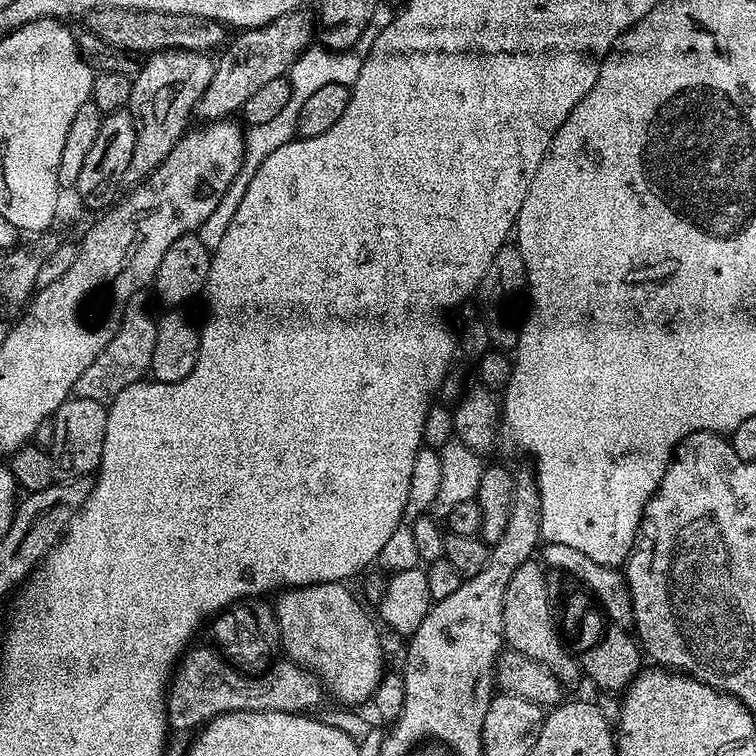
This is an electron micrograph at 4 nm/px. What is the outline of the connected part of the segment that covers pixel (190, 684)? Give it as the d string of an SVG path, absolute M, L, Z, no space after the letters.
M196 647L187 649L166 689L168 727L173 733L203 726L223 712L312 712L326 696L319 676L290 659L277 659L263 674L245 674L232 667L215 647Z

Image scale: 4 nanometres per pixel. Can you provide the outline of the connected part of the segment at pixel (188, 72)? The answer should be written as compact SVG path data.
M168 48L165 52L153 52L140 65L140 71L136 73L132 81L132 93L127 102L127 107L134 118L134 155L130 157L130 167L124 175L124 184L135 186L141 184L174 150L174 146L184 136L189 127L188 119L193 119L198 98L210 86L210 78L214 67L213 61L202 52L187 52L181 48Z

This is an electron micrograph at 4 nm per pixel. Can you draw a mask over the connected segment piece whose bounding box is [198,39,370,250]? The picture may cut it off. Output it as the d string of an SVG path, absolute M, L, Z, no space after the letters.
M362 39L355 44L355 47L347 48L344 52L333 52L331 48L323 46L309 46L288 69L287 78L290 82L288 91L288 101L278 110L277 116L270 118L270 122L251 125L247 129L244 137L244 164L240 167L240 172L236 180L226 190L226 194L214 206L214 214L202 222L198 229L200 240L208 249L214 249L218 242L222 242L222 237L226 234L226 226L230 226L230 218L234 218L234 210L238 210L238 202L242 202L242 194L246 194L248 178L258 170L258 166L270 155L275 148L283 144L289 144L296 136L296 123L298 122L298 110L302 110L302 102L314 94L314 90L327 84L347 84L352 85L358 78L358 74L364 65L364 58L368 55L370 44L367 39Z

